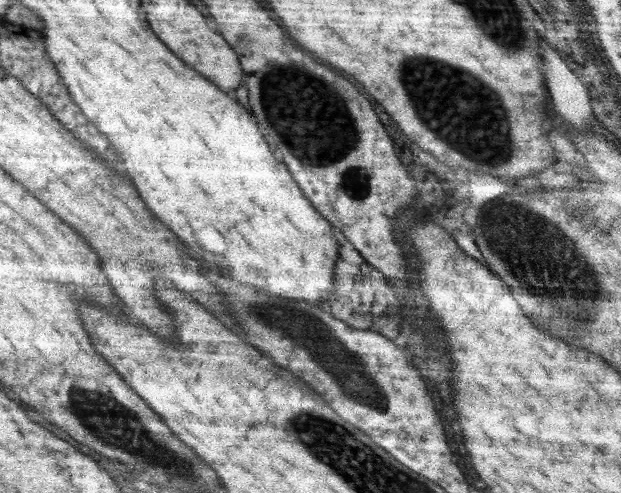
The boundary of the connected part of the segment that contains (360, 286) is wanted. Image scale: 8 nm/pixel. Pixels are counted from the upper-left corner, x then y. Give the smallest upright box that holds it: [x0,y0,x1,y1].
[330,258,372,330]

